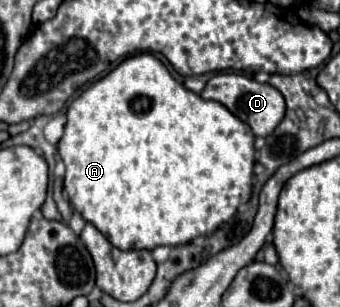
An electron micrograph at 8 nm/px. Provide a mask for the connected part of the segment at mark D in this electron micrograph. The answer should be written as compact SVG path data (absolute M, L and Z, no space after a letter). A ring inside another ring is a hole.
M217 73L217 75L213 75L207 81L205 89L201 91L201 97L223 103L235 117L245 121L257 137L267 137L279 125L279 121L285 115L285 99L275 87L271 87L269 83L257 83L255 79L239 75L239 73Z

